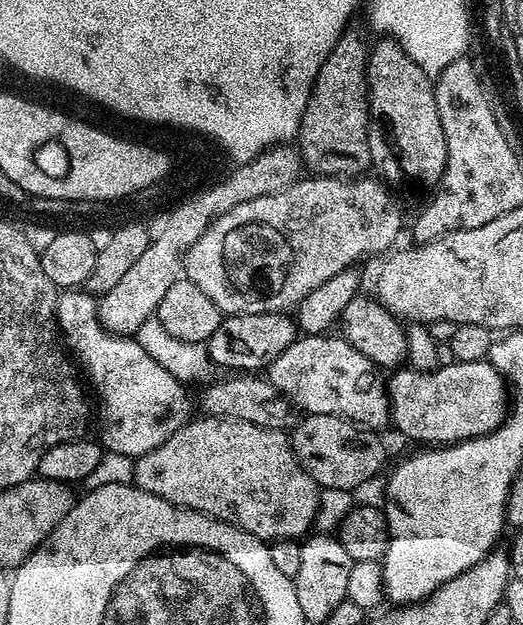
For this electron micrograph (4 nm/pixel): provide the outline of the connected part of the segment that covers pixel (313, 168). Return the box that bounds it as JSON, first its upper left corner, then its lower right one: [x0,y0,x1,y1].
[296,29,370,177]

